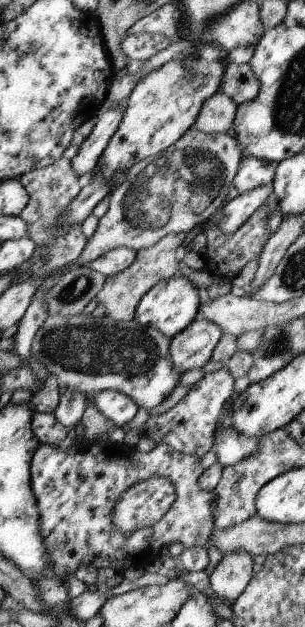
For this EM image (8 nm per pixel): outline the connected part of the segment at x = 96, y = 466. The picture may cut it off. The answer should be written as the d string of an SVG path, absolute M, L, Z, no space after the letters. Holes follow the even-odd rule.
M81 440L79 443L72 443L67 449L39 443L29 464L29 485L39 512L37 530L43 542L45 556L51 561L51 569L60 581L64 580L66 583L65 576L74 573L78 566L94 566L96 570L111 568L118 574L129 566L144 567L159 556L160 545L168 542L181 542L183 548L204 547L214 526L211 511L213 494L200 490L197 483L202 471L199 459L195 456L172 450L172 447L164 443L156 445L148 452L140 452L135 446L126 446L122 442L110 443L108 440L90 443ZM150 477L164 477L172 483L175 497L170 508L152 526L129 533L119 531L111 521L115 502L130 485Z

